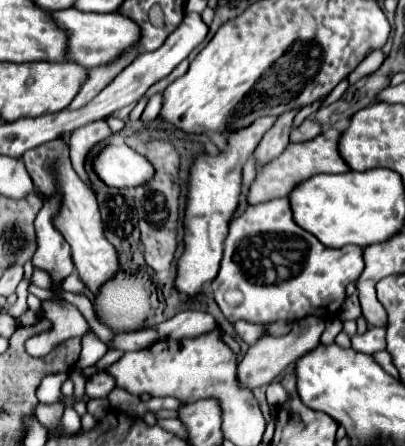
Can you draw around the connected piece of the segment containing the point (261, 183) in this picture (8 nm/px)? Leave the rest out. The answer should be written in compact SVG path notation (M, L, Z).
M330 128L330 130L324 130L318 138L310 140L310 142L300 142L300 144L292 144L290 142L288 148L276 160L272 160L264 168L260 168L256 180L250 186L248 202L250 204L260 204L260 202L266 202L266 200L288 196L300 182L308 180L314 174L322 174L322 172L332 172L332 174L348 172L350 168L348 168L346 160L340 156L340 150L338 150L340 136L342 136L342 132Z

